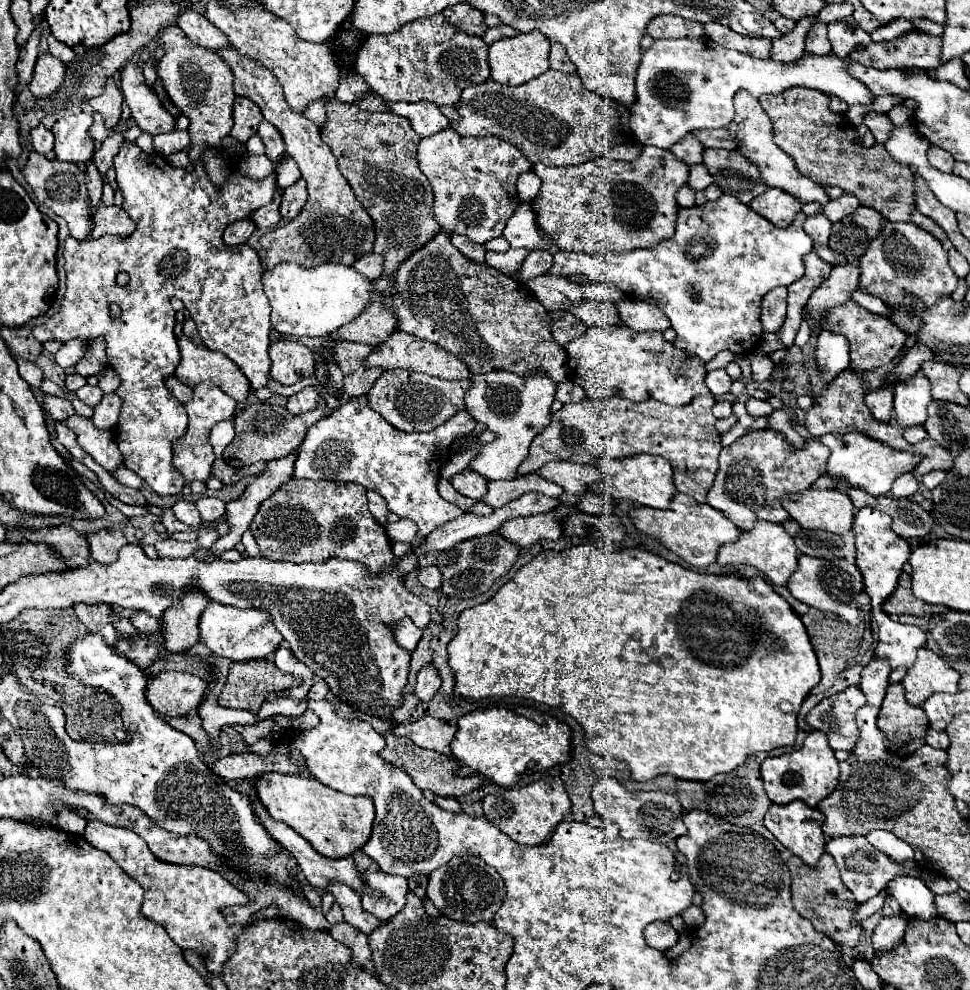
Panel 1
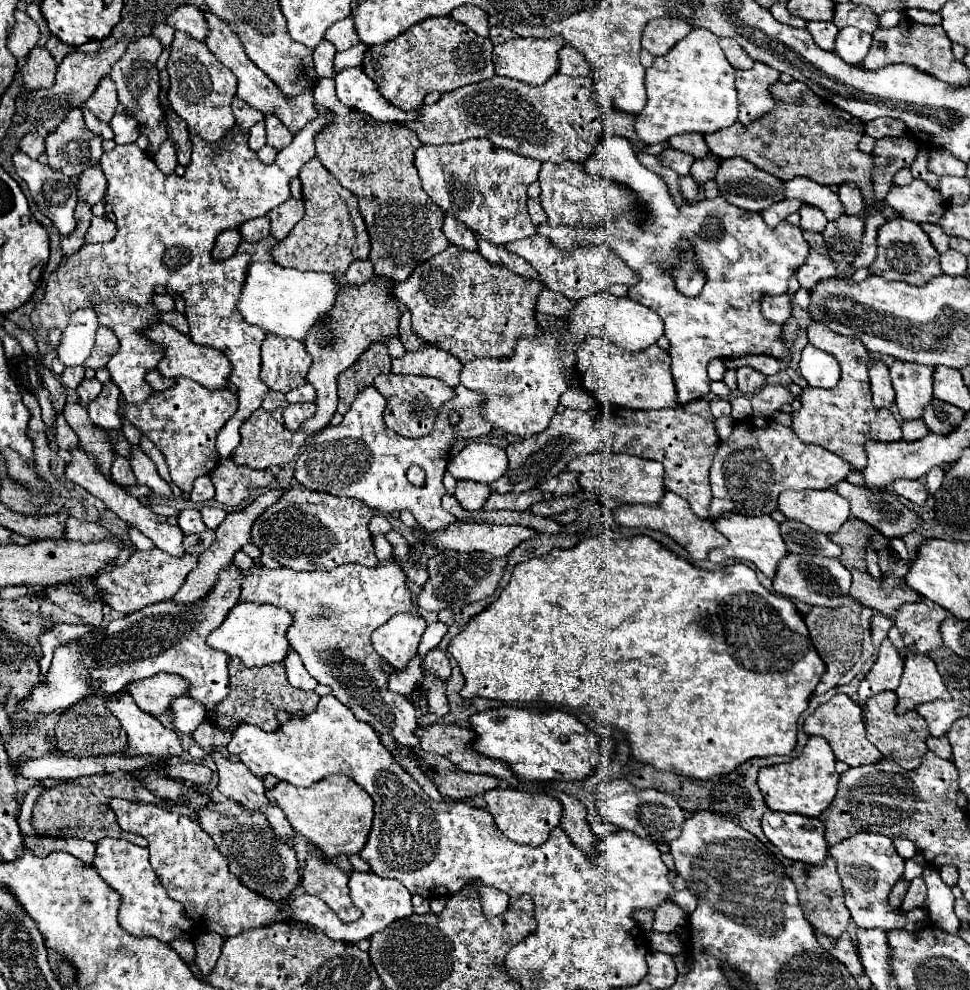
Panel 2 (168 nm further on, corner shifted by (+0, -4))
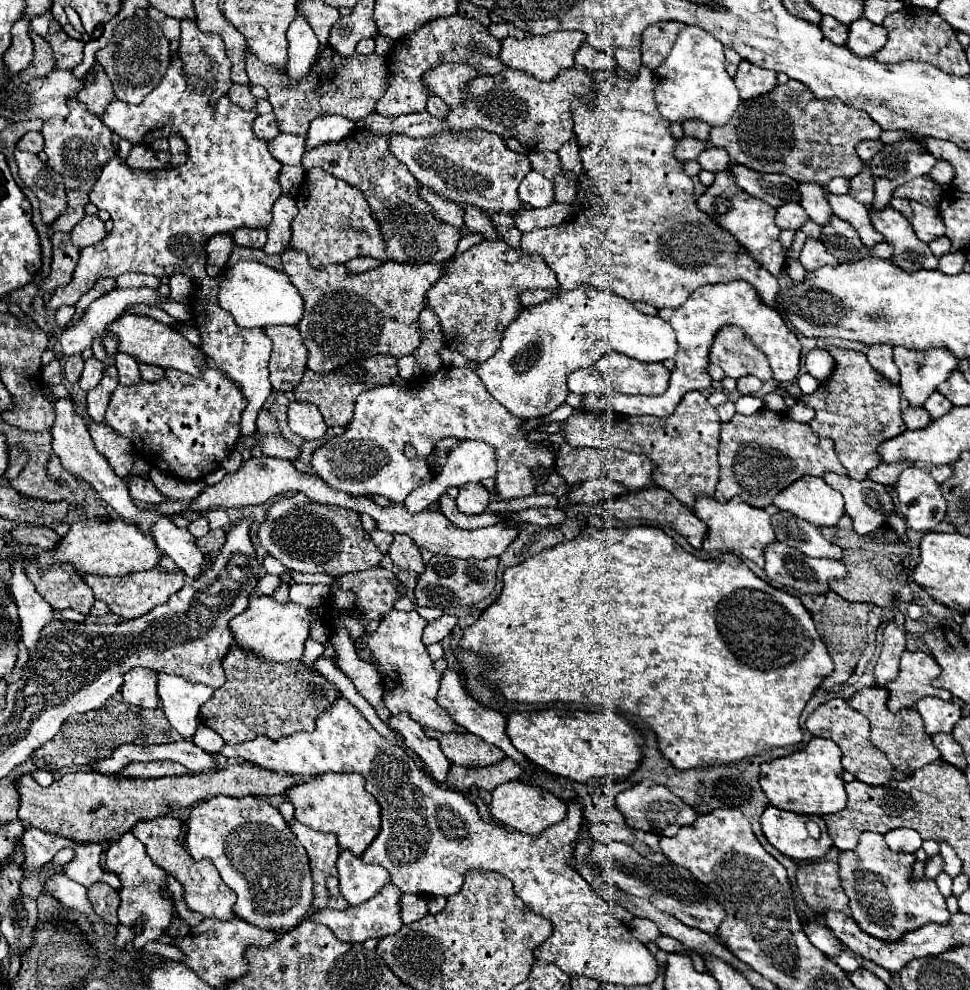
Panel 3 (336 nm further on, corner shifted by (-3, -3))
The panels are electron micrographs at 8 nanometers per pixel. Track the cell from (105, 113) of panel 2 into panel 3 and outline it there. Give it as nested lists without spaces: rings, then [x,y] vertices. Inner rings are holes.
[[[95,64],[91,72],[93,72],[91,82],[87,82],[85,88],[77,92],[77,98],[79,98],[79,102],[87,104],[89,112],[93,112],[93,114],[99,116],[99,114],[105,110],[105,106],[107,106],[111,100],[115,100],[115,94],[113,94],[111,80],[109,80],[107,74],[103,72],[101,64]]]

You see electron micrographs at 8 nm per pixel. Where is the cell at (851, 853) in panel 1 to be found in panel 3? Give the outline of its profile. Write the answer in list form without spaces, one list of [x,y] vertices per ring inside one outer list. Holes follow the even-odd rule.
[[[865,832],[857,850],[841,852],[839,876],[845,894],[849,896],[849,908],[859,928],[879,940],[901,940],[903,934],[917,930],[929,922],[947,922],[949,910],[935,880],[913,878],[915,854],[895,852],[885,844],[881,834]]]

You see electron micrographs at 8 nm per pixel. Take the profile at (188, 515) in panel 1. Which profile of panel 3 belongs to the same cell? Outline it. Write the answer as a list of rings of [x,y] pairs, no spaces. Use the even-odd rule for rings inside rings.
[[[205,516],[195,518],[195,520],[189,524],[189,532],[191,532],[195,538],[205,536],[205,534],[209,532],[209,522],[207,522],[207,518],[205,518]]]

